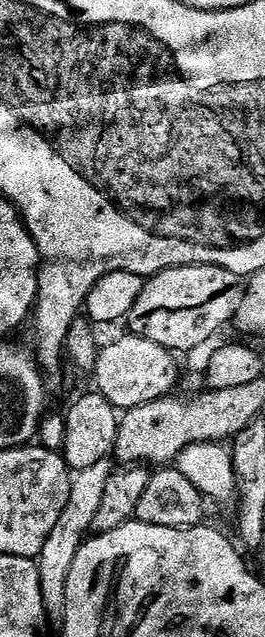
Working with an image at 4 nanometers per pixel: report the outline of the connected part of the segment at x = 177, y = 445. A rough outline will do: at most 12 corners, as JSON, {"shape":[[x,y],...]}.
{"shape":[[209,389],[123,411],[115,453],[172,464],[188,445],[247,426]]}

